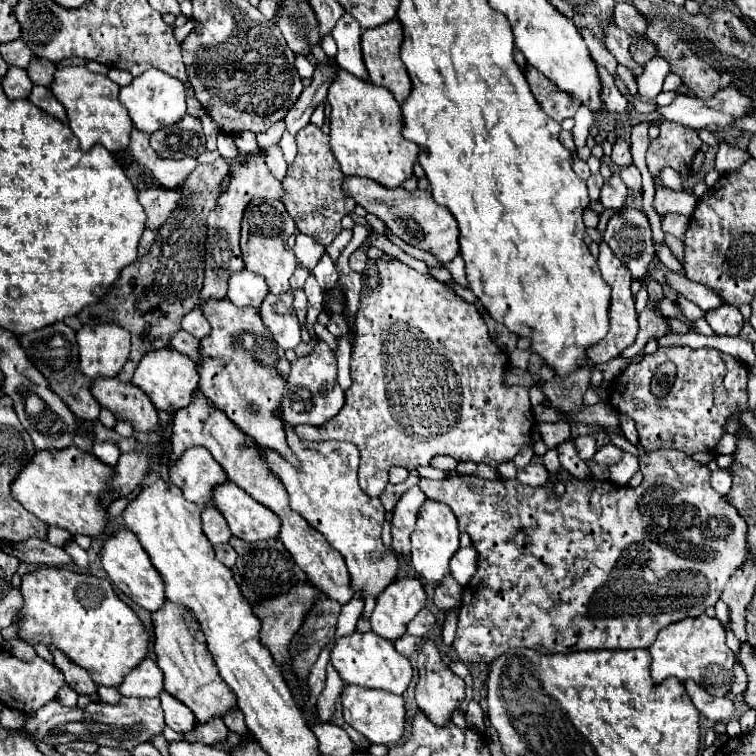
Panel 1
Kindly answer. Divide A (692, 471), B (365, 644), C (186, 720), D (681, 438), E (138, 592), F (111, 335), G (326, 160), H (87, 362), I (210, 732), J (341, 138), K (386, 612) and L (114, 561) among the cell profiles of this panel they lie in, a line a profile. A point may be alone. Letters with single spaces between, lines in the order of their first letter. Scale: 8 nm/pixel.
A
B
C
D
E L
F H
G
I
J
K

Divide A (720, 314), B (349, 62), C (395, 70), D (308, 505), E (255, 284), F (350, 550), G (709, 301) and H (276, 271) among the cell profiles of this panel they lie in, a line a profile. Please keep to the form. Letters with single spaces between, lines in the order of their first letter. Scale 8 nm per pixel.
A
B
C
D F
E
G
H

